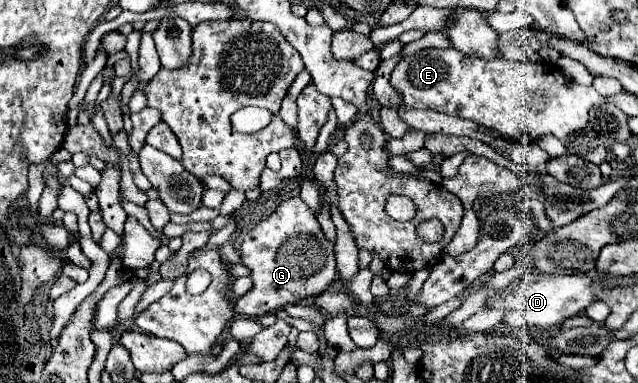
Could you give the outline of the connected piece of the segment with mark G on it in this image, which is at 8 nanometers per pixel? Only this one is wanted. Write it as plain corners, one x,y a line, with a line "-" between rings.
300,197
280,203
280,207
250,233
246,233
240,259
250,269
252,289
234,303
236,315
260,319
268,313
280,311
288,303
302,303
328,291
336,279
334,243
326,239
320,223

